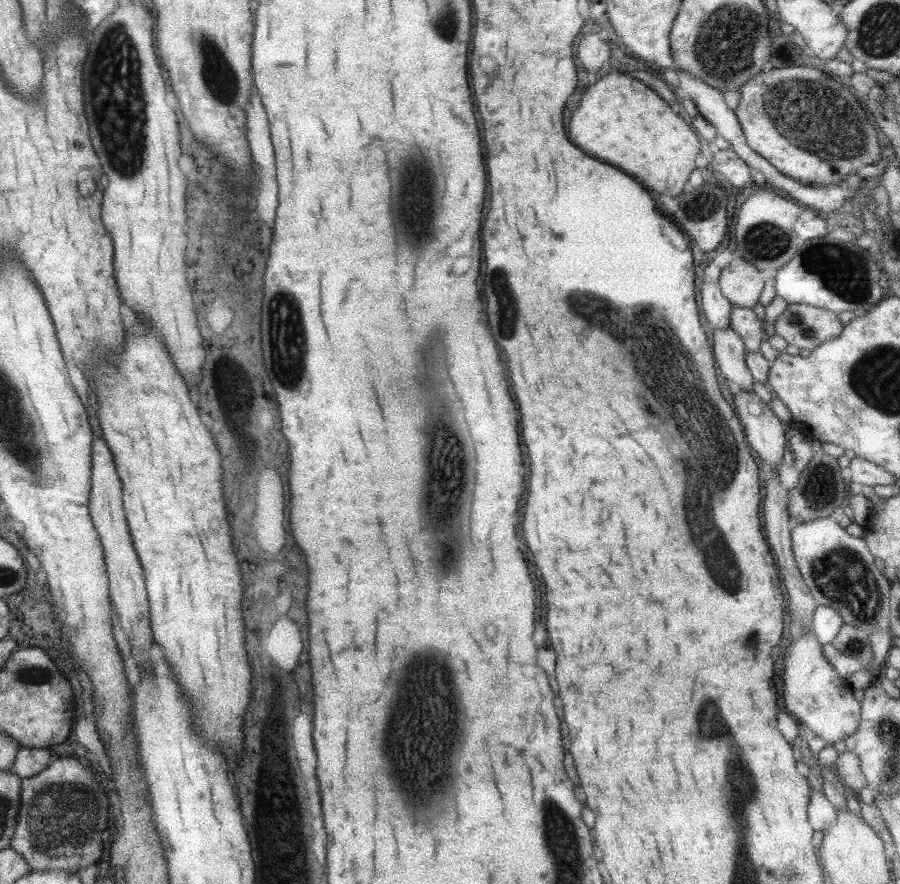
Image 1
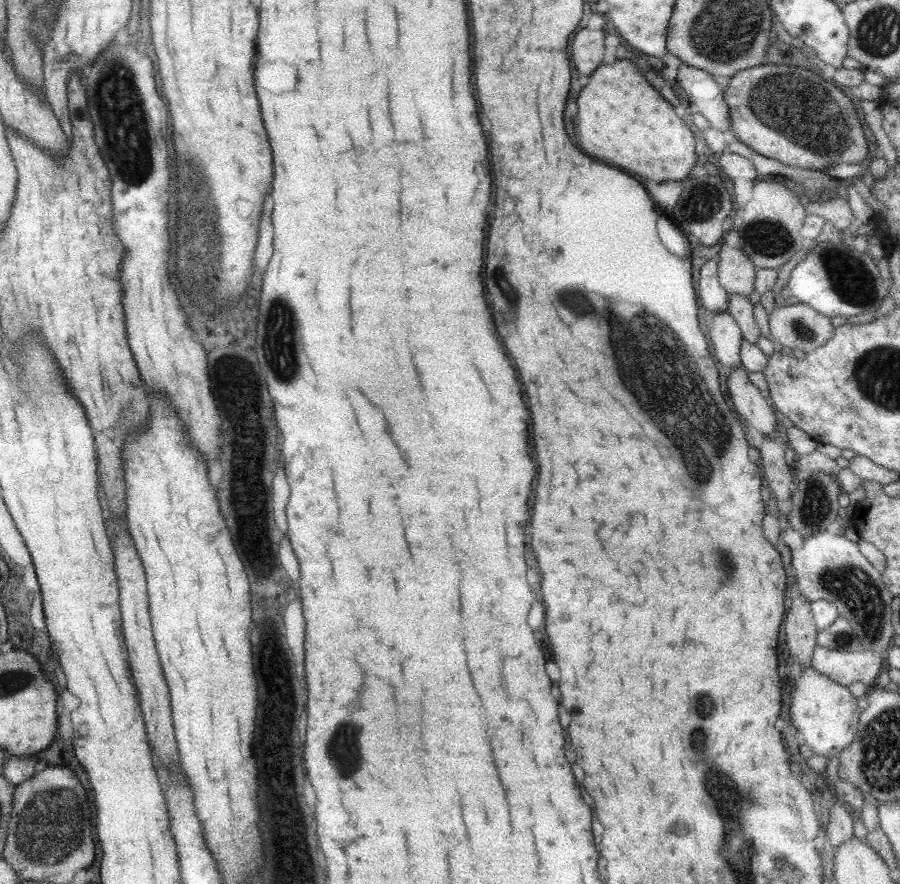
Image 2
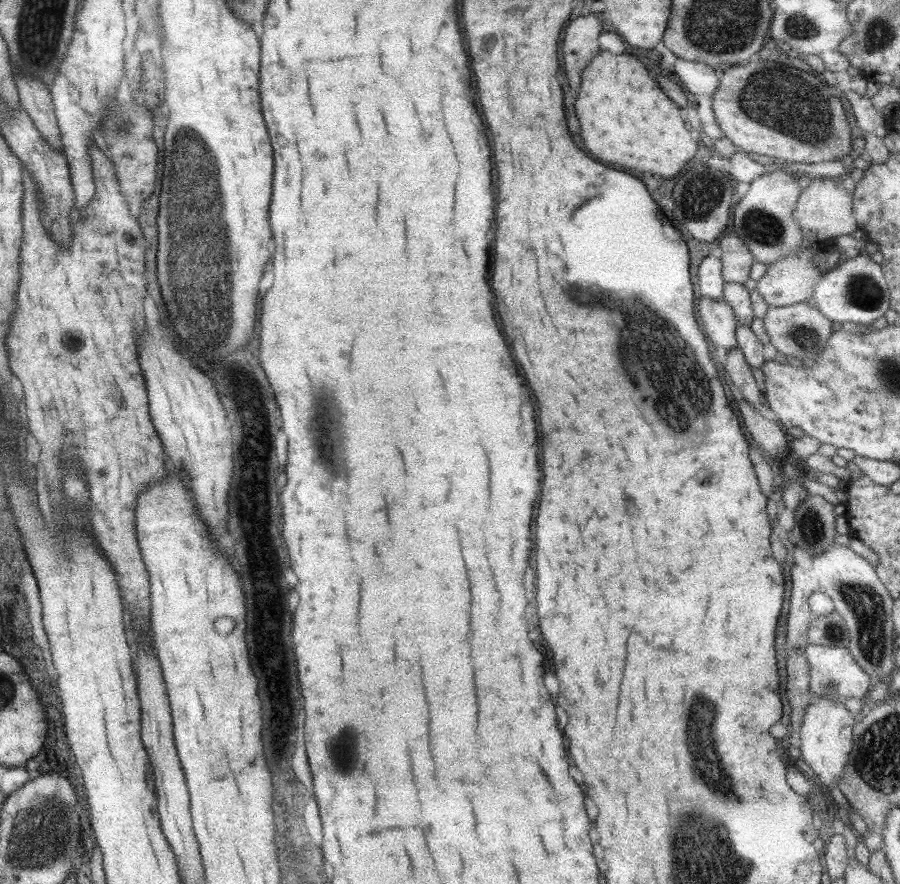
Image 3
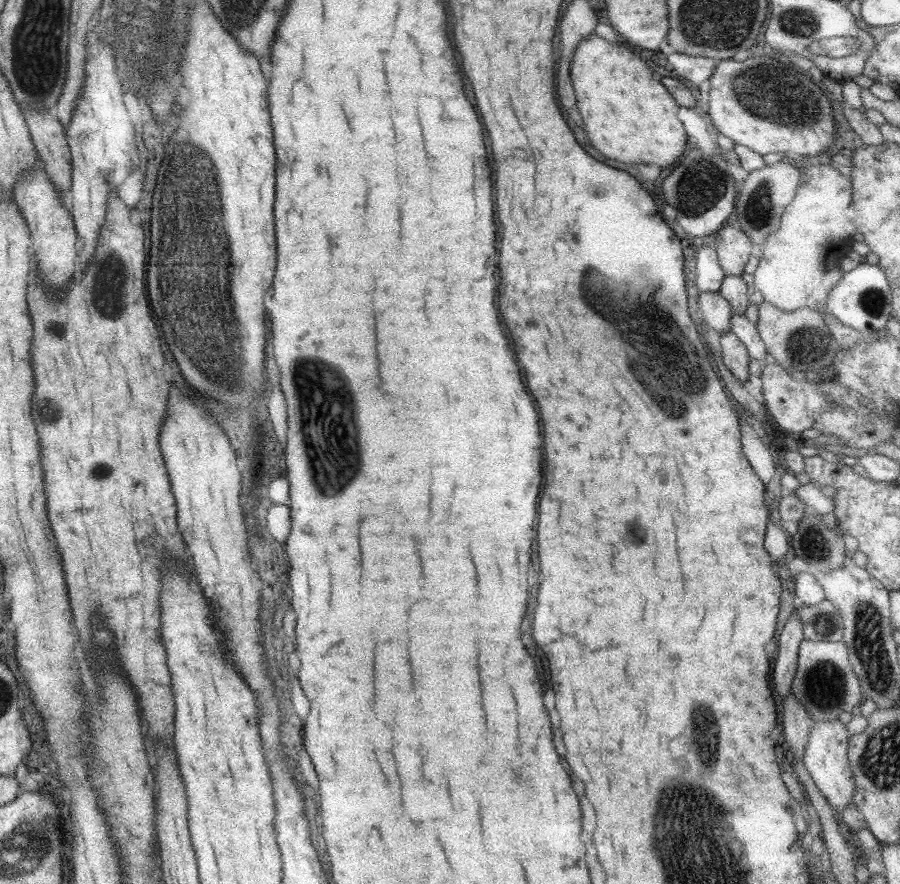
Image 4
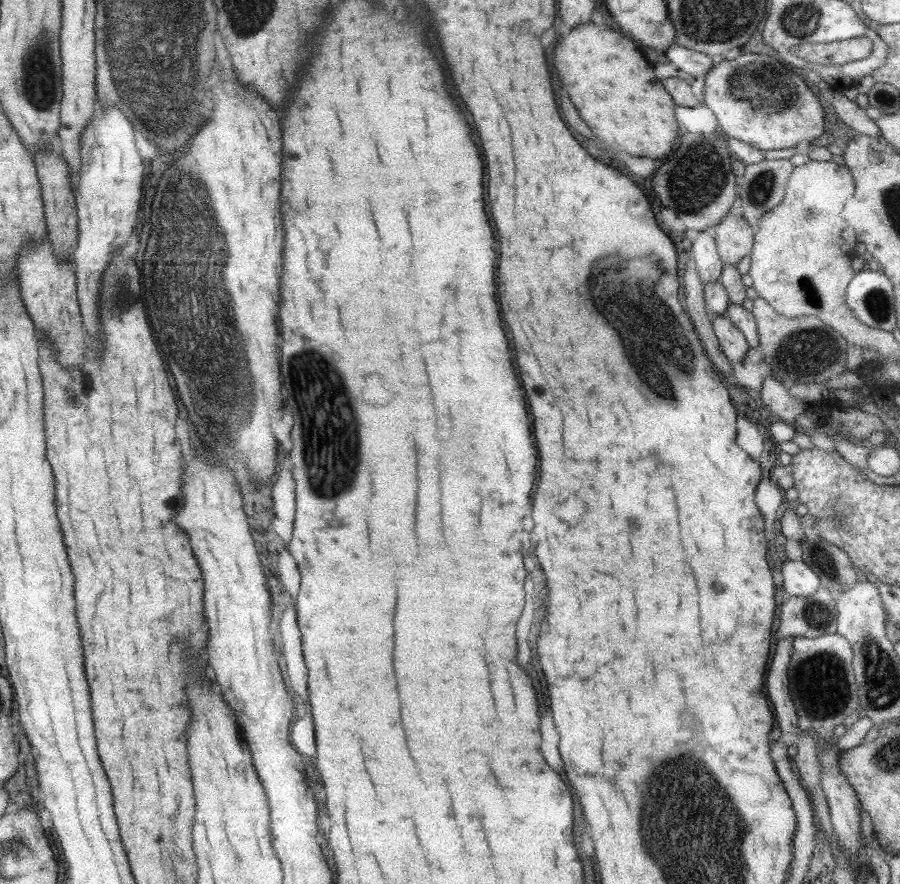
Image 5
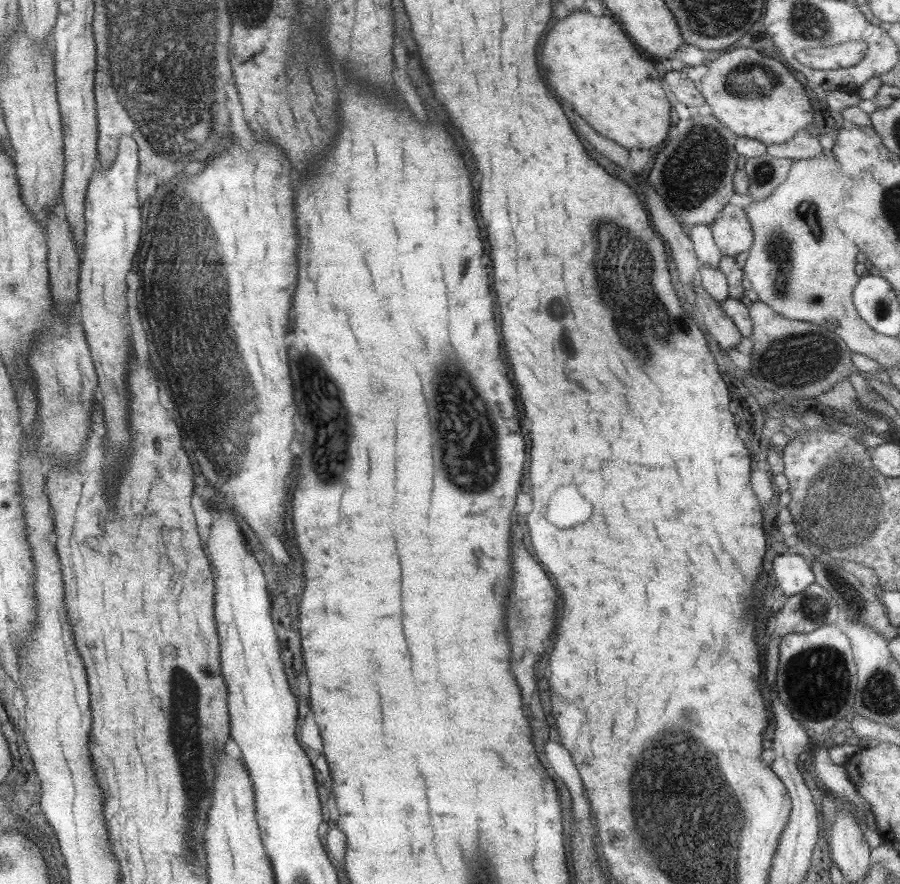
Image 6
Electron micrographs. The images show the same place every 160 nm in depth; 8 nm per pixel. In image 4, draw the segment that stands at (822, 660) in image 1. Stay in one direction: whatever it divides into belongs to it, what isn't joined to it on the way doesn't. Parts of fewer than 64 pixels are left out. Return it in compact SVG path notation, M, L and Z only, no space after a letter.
M837 718L827 722L815 722L804 750L803 766L837 818L841 818L843 808L852 802L855 790L854 778L846 755L849 737L845 725Z

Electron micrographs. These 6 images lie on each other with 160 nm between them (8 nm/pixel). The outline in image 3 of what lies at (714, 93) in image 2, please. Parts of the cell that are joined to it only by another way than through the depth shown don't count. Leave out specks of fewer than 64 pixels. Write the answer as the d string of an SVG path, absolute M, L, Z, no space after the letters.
M679 58L673 60L673 78L683 90L696 98L707 94L712 96L719 84L719 75L705 63L695 63Z

